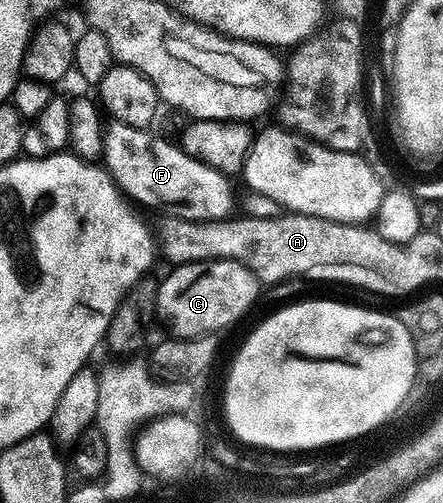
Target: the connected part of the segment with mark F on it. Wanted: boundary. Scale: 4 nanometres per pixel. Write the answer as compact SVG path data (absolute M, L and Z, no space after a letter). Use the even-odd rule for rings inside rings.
M114 121L104 131L103 164L128 199L151 208L167 210L172 217L208 223L232 215L233 190L230 179L185 154L174 141L167 141L152 131ZM115 143L119 149L115 152Z

